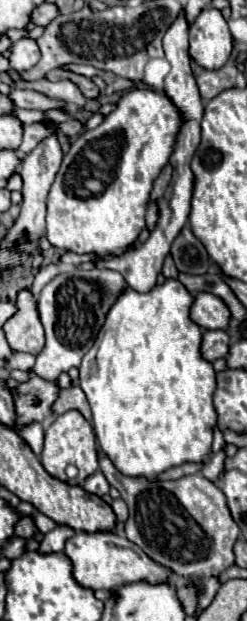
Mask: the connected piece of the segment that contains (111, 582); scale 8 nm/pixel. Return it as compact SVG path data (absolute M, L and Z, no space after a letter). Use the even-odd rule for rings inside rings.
M75 532L65 542L65 554L71 560L73 578L83 588L111 590L125 582L135 582L135 580L147 580L151 584L167 582L167 568L153 562L139 546L135 546L133 542L115 532L95 532L95 534Z

